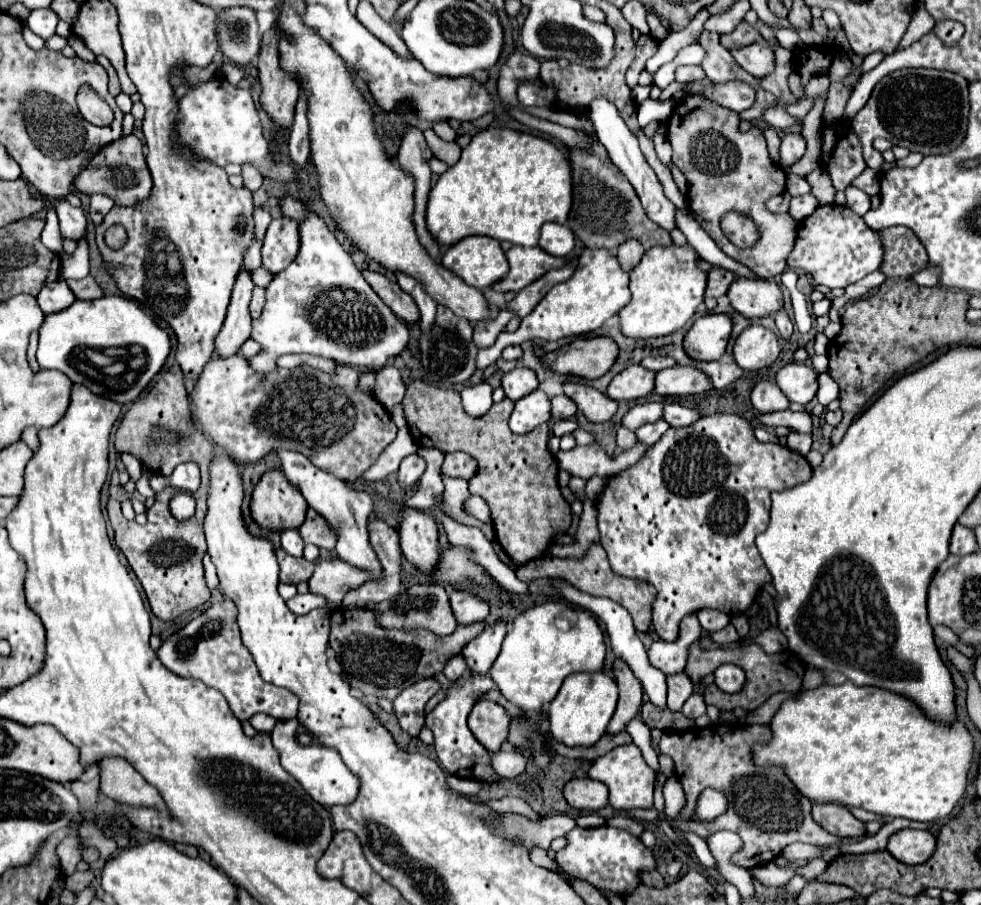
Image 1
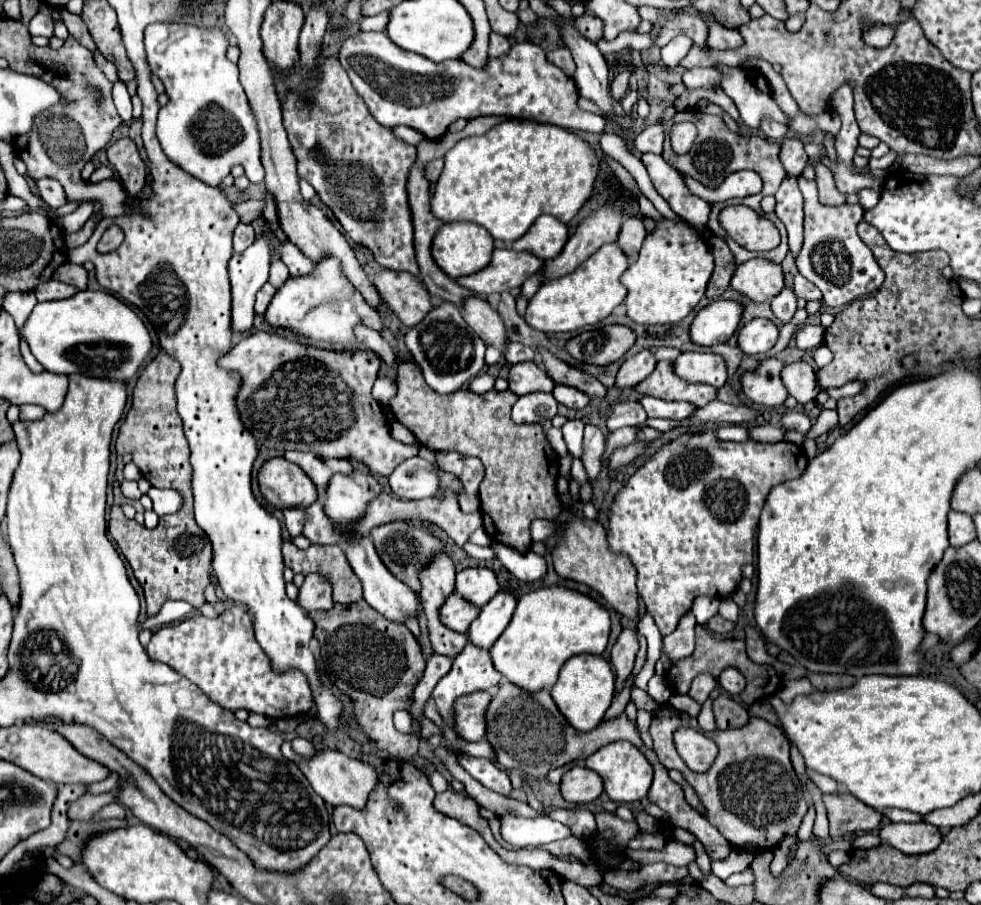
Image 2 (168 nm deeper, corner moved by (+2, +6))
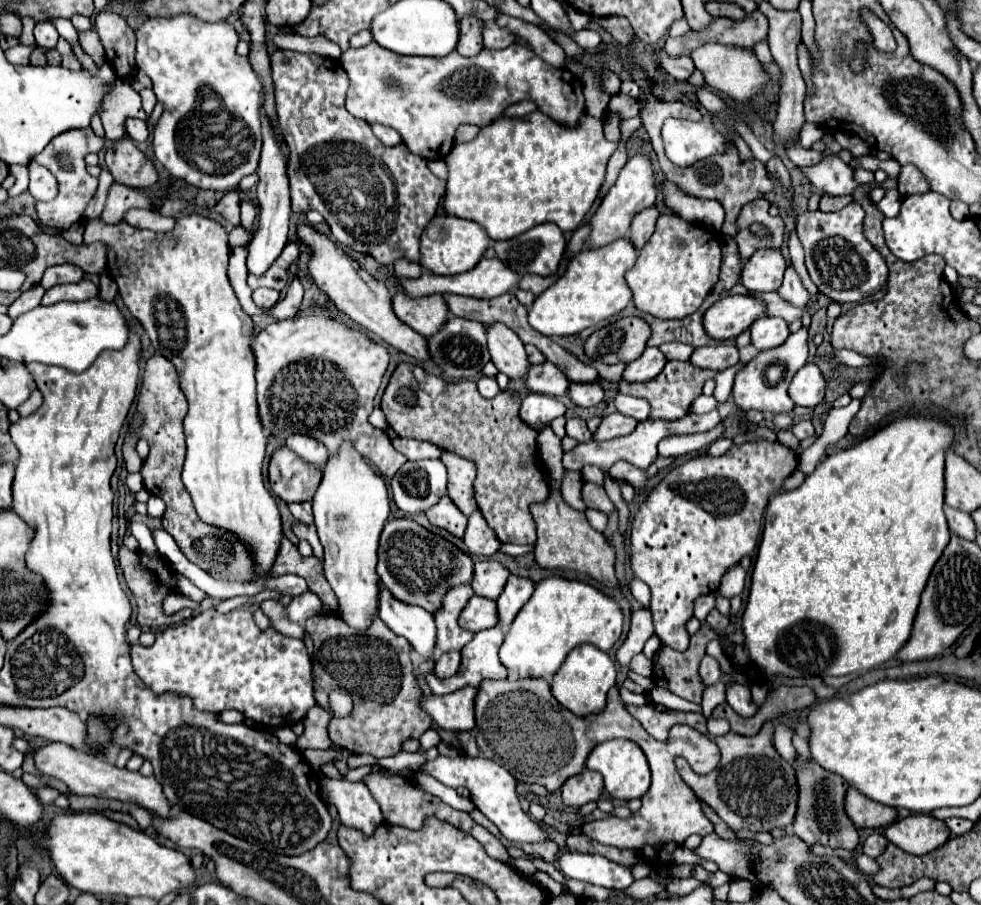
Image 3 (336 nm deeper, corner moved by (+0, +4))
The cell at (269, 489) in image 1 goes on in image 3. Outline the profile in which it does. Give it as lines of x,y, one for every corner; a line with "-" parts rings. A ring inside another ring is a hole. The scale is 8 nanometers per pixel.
284,446
272,454
268,466
268,480
274,494
280,496
286,504
306,502
312,500
322,480
322,472
316,466
306,464

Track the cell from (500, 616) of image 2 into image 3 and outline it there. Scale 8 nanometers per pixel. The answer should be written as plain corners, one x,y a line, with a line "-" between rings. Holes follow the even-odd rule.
510,576
502,594
496,600
498,606
498,626
508,628
520,608
530,600
534,592
534,584
530,580
524,580
520,576

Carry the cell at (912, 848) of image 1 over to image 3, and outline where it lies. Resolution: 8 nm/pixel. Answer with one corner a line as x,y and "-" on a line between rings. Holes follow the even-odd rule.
928,814
906,816
890,824
884,834
892,844
916,856
924,856
940,848
950,838
948,826
942,820
936,820

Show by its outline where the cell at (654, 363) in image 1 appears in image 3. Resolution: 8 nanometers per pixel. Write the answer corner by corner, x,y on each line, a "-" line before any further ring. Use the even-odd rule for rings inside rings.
680,342
662,344
660,350
662,350
662,354
664,354
668,360
688,360
690,354
694,352
692,346
686,346
686,344
680,344

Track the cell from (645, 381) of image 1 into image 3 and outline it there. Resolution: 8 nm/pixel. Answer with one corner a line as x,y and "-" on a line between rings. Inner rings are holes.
646,348
644,354
640,358
636,358
634,362
626,364
626,370
622,374
622,380
626,382
646,382
652,380
654,376
660,374
660,370
664,368
666,358
658,348

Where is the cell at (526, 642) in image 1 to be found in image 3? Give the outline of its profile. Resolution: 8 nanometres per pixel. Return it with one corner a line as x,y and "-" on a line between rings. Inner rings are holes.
550,576
536,584
532,598
510,624
510,630
500,646
500,662
508,670
518,672
520,678
550,678
576,646
592,644
606,652
620,634
622,612
616,600
608,598
590,584

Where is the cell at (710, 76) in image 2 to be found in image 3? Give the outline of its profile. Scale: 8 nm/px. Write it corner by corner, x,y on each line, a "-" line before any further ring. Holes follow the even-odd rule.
658,52
658,62
660,66
676,80
688,80
694,72
694,64
690,58
682,58
682,60
672,60
666,56
666,52

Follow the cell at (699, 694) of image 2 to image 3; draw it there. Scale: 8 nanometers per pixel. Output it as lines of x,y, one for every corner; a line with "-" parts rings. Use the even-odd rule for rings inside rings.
706,656
704,660
702,660
702,666
700,666
700,676
702,676
702,684
704,686
712,686
712,684
716,684
718,680
720,680
720,666
718,666
718,662
714,660
714,658
710,658
710,656

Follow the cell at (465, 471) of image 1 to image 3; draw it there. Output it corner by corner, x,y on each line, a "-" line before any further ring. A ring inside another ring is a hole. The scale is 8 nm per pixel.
446,450
442,452
440,460
448,468
448,496
452,496
452,502
460,508
462,514
470,516
474,510
478,510
478,504
474,500
476,464

